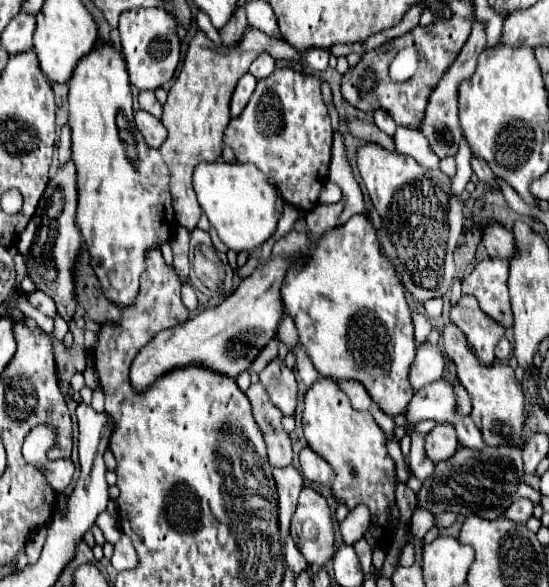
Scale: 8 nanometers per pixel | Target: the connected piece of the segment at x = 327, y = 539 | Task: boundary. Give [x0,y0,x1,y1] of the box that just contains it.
[291,488,335,568]

